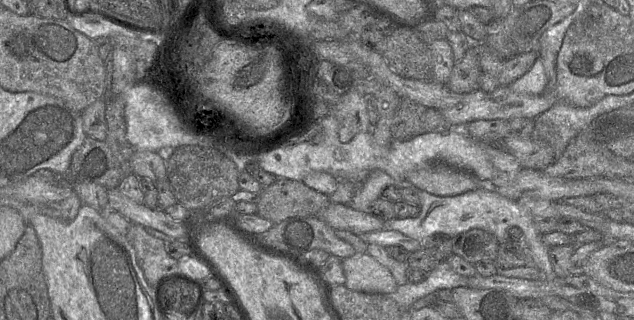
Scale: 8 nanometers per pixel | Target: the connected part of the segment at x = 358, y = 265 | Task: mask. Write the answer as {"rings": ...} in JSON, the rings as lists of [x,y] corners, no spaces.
{"rings":[[[358,253],[342,260],[344,285],[357,292],[390,294],[396,291],[397,283],[384,265],[368,253]]]}

